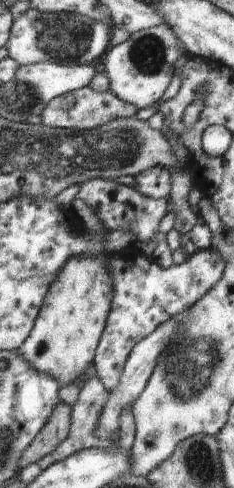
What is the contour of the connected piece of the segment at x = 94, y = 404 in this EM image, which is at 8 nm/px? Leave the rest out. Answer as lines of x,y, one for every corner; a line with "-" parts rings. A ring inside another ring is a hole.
97,377
84,380
80,387
80,396
78,396
76,404
72,406
68,437
54,452
44,456
37,463
42,471
86,448
109,448
112,446
108,440
100,440
96,436
98,418
100,418
100,412
108,400
108,388

